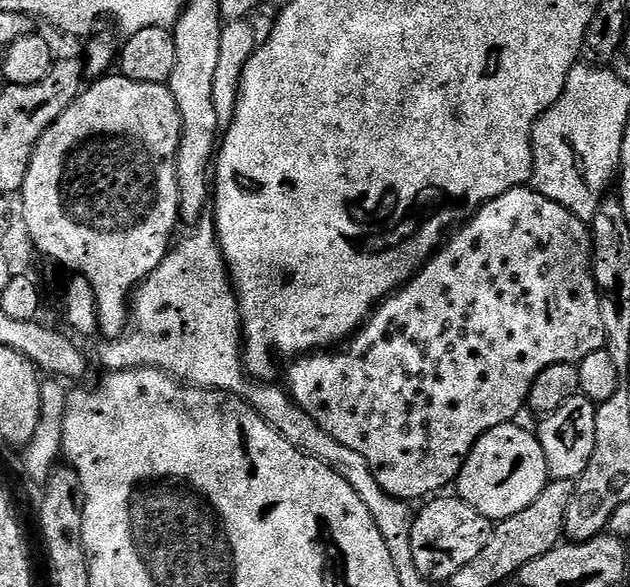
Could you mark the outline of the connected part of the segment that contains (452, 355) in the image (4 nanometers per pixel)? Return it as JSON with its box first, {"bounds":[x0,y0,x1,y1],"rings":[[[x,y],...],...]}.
{"bounds":[286,187,606,503],"rings":[[[521,187],[519,189],[506,191],[475,210],[475,212],[471,214],[470,219],[465,220],[463,224],[441,244],[440,248],[432,254],[430,260],[428,260],[422,268],[416,270],[412,280],[409,281],[407,285],[400,286],[397,292],[385,297],[379,305],[375,306],[374,312],[369,316],[368,320],[352,334],[350,340],[347,342],[347,345],[349,344],[348,349],[337,348],[335,351],[313,351],[307,355],[297,356],[295,360],[293,360],[296,362],[288,369],[288,385],[286,384],[286,389],[296,405],[302,407],[302,411],[306,411],[306,415],[310,415],[310,419],[314,419],[314,423],[318,423],[318,427],[322,427],[322,431],[326,431],[326,435],[334,435],[334,439],[338,439],[338,443],[343,443],[345,447],[350,447],[350,451],[358,451],[358,455],[362,455],[362,459],[366,459],[366,463],[370,463],[370,471],[374,471],[374,479],[378,479],[382,491],[386,491],[391,497],[395,497],[398,501],[415,503],[419,497],[424,497],[423,499],[431,498],[433,495],[447,490],[444,488],[446,488],[447,485],[449,488],[449,486],[455,482],[457,475],[462,471],[462,463],[466,463],[466,459],[470,455],[474,443],[478,443],[478,439],[483,433],[499,425],[515,422],[517,418],[519,418],[516,416],[519,415],[520,408],[522,410],[525,408],[528,392],[534,383],[534,379],[538,379],[538,375],[542,371],[546,371],[546,367],[557,365],[558,363],[576,365],[582,359],[586,359],[586,355],[590,355],[594,351],[605,348],[605,339],[606,327],[602,327],[600,293],[596,289],[596,281],[592,277],[592,239],[589,226],[585,224],[585,222],[579,221],[574,215],[570,215],[570,211],[566,211],[566,207],[558,207],[558,203],[546,199],[546,195],[537,193],[536,190],[531,187]]]}

